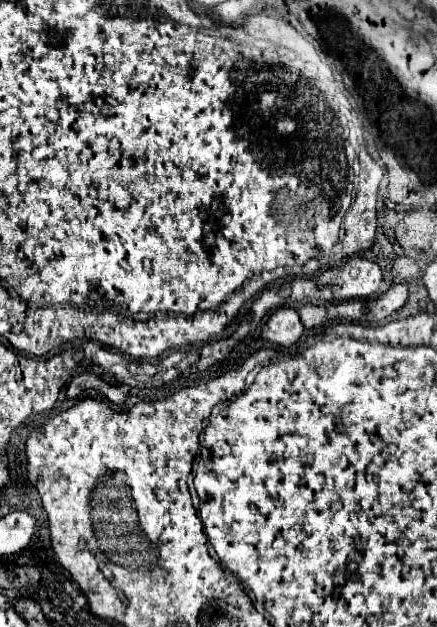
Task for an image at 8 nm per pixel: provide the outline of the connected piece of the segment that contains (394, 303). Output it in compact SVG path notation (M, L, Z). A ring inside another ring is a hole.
M403 282L391 286L383 296L379 296L377 300L367 302L367 310L371 314L373 320L385 320L391 314L399 312L407 302L407 286Z

